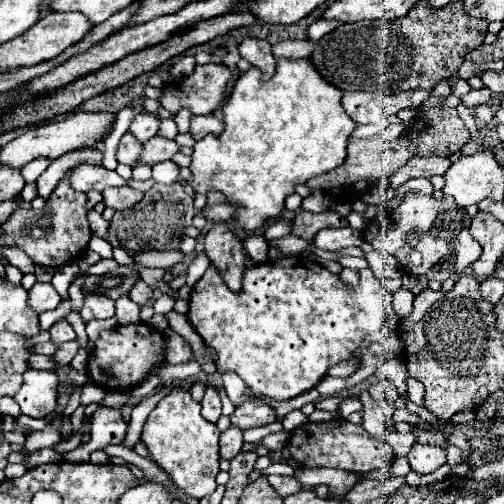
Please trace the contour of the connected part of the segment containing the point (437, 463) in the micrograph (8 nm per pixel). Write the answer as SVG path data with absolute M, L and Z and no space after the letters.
M416 442L410 448L406 458L410 462L410 468L416 474L430 474L438 470L442 464L446 464L446 450L442 446L430 446L430 444Z

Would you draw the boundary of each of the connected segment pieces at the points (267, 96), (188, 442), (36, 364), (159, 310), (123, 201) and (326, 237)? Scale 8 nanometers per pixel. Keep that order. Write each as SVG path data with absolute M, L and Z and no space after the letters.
M278 58L276 74L270 80L262 80L262 72L252 66L236 80L232 96L222 106L226 124L224 134L220 138L208 136L194 144L190 164L192 188L200 194L206 194L208 190L220 190L222 194L226 194L228 202L238 206L238 226L248 234L262 228L268 220L278 218L284 210L286 196L294 194L294 186L306 184L312 176L328 172L344 162L348 138L354 132L356 122L344 112L340 104L342 94L344 92L340 92L340 88L328 84L322 74L318 74L310 58Z
M174 388L150 412L150 418L144 422L144 430L140 436L152 460L172 476L178 488L182 488L188 496L198 500L216 490L214 478L220 470L218 468L220 430L214 422L208 422L200 414L200 408L202 408L200 402L196 402L188 390Z
M36 354L30 362L30 368L34 370L54 370L56 368L56 362L52 356L44 356L44 354Z
M162 294L158 300L152 302L152 308L154 308L156 314L166 314L166 312L170 312L174 308L174 300L168 294Z
M130 186L124 188L112 188L112 190L104 190L104 202L106 206L112 206L114 210L124 210L124 208L132 208L136 202L140 202L142 192L134 190Z
M324 228L316 234L314 244L322 250L338 252L350 246L362 246L364 236L360 230L352 230L352 228Z

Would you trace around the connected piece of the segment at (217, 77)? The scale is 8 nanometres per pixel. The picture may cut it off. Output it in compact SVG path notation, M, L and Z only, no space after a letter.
M196 64L188 78L164 88L160 104L172 114L188 108L192 114L208 116L226 102L230 76L232 72L224 64Z

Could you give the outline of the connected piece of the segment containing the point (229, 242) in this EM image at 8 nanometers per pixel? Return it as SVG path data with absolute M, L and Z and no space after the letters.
M214 222L204 242L204 252L208 254L210 262L220 270L226 286L238 292L242 288L242 274L248 260L242 240L226 222Z

